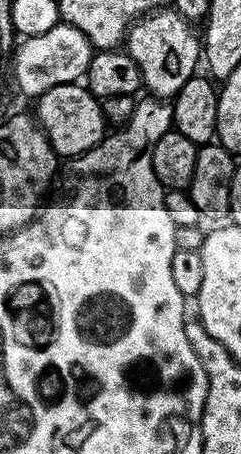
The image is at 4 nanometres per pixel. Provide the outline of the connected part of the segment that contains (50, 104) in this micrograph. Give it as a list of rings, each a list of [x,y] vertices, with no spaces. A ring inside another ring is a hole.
[[[76,82],[59,84],[36,99],[37,114],[35,121],[49,138],[53,150],[65,160],[72,160],[100,144],[106,137],[107,119],[102,103],[84,85]]]

